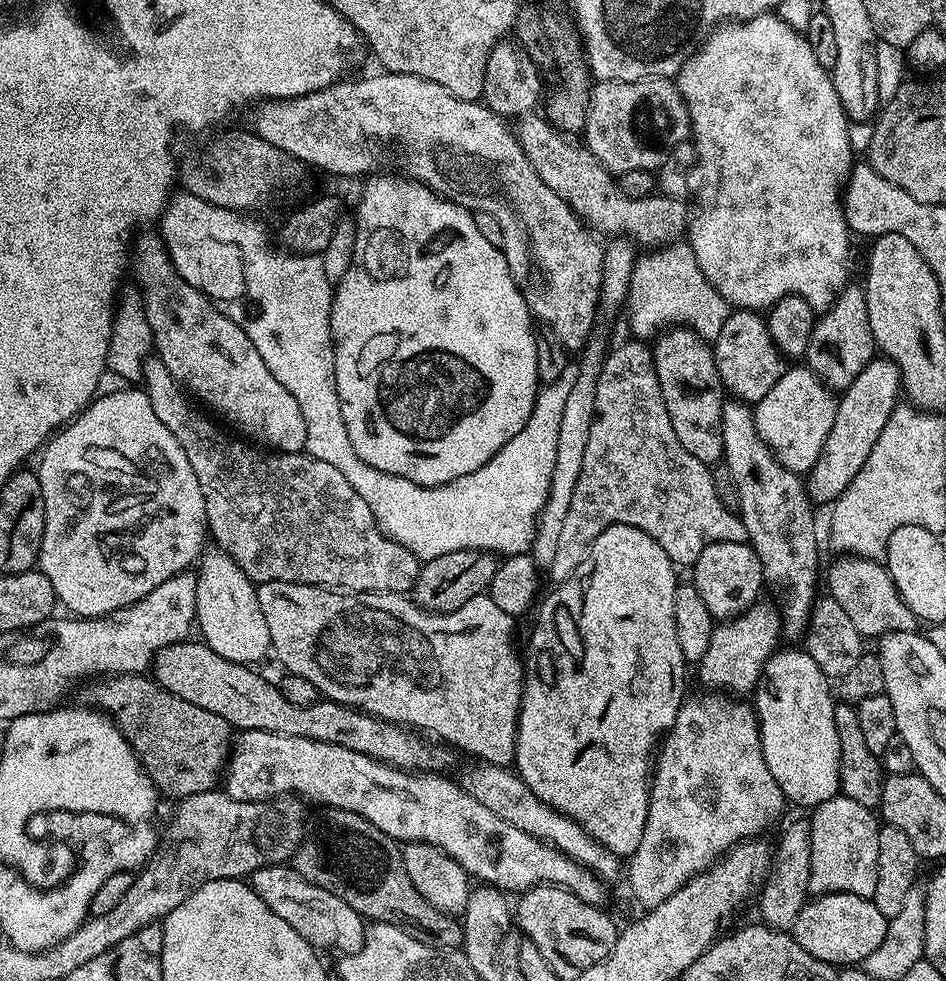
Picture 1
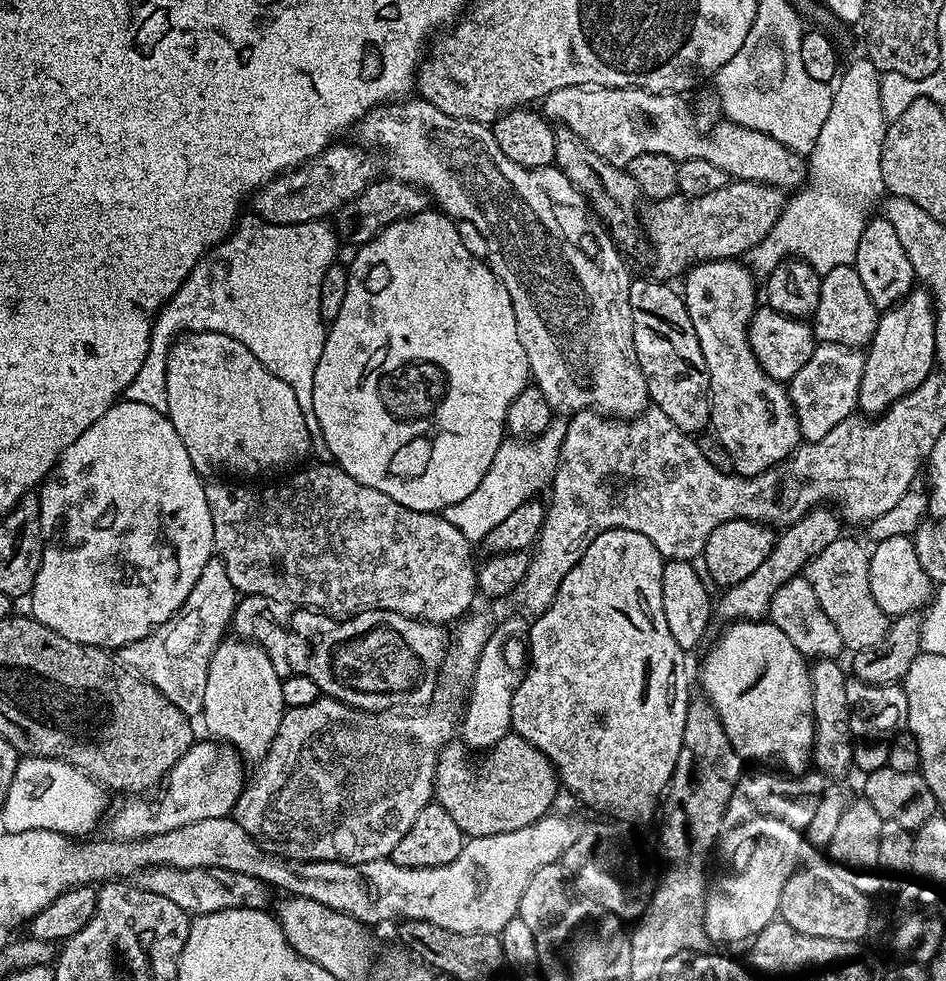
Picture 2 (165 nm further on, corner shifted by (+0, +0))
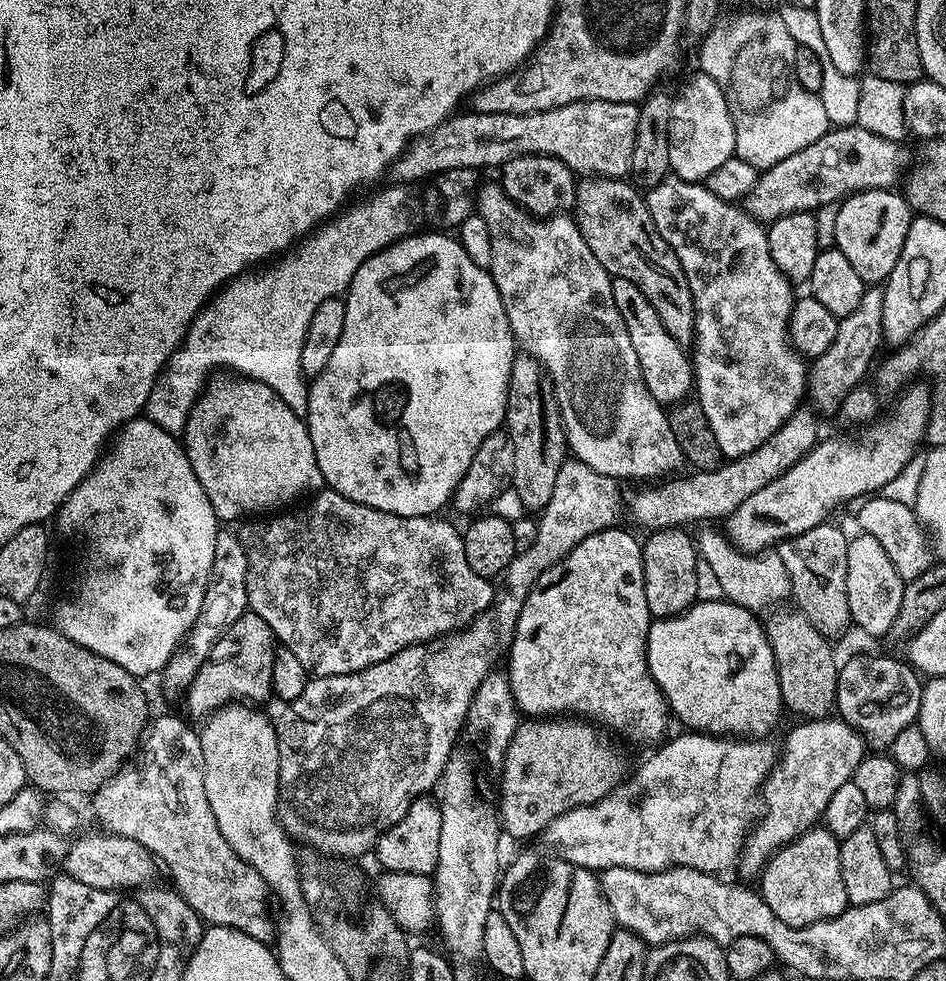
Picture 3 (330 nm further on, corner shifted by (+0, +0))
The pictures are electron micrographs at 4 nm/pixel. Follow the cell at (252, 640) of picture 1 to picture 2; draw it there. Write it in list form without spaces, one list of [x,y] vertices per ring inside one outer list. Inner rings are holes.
[[[236,642],[240,644],[217,643],[210,658],[210,668],[206,674],[206,694],[202,709],[202,721],[209,737],[231,746],[241,757],[259,761],[268,755],[268,748],[278,734],[278,726],[285,714],[282,698],[282,677],[274,670],[264,649],[255,642]]]

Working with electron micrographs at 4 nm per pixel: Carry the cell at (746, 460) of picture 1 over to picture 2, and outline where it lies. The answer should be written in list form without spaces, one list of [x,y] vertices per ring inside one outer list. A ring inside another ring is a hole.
[[[739,259],[705,260],[697,262],[683,273],[684,288],[682,295],[684,305],[690,314],[690,322],[694,326],[694,334],[698,336],[698,346],[706,358],[704,369],[710,378],[712,393],[711,431],[716,439],[726,446],[730,458],[736,467],[735,475],[757,476],[760,472],[768,472],[771,468],[787,460],[802,443],[800,423],[796,421],[796,412],[792,409],[792,398],[781,381],[770,378],[762,370],[758,358],[750,350],[748,341],[748,322],[756,313],[756,284],[752,276],[740,265]]]

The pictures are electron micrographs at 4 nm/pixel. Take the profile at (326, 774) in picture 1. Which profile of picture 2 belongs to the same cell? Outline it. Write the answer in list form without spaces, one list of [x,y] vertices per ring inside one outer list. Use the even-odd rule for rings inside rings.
[[[204,738],[201,744],[200,741],[192,743],[186,754],[182,754],[182,758],[178,758],[176,765],[168,771],[163,785],[164,797],[158,800],[159,811],[176,812],[177,821],[186,824],[228,816],[246,786],[246,775],[240,763],[237,753],[225,748],[223,743],[208,738]]]

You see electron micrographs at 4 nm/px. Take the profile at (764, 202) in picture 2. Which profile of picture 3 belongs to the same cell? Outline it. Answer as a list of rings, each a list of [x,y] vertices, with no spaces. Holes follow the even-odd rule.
[[[859,126],[833,127],[825,136],[818,138],[818,142],[810,142],[806,150],[798,150],[798,154],[790,154],[790,158],[782,158],[782,162],[763,169],[756,177],[754,190],[750,190],[750,194],[744,197],[742,207],[752,219],[771,222],[786,214],[815,213],[817,210],[827,209],[854,192],[864,191],[865,188],[891,189],[895,185],[892,183],[901,179],[902,169],[905,167],[904,156],[899,147],[901,145],[897,141],[879,137],[878,134],[872,134],[870,130]]]

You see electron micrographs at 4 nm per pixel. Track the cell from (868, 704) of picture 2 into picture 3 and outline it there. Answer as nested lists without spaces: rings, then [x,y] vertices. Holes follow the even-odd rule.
[[[852,656],[839,665],[836,673],[836,707],[839,719],[844,720],[864,740],[872,750],[891,749],[895,736],[906,726],[917,723],[922,702],[921,677],[908,664],[895,660],[892,656]]]

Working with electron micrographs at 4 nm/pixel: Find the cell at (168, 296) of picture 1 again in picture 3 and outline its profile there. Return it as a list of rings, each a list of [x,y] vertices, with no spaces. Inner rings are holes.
[[[222,374],[213,375],[205,383],[204,391],[196,399],[196,404],[192,408],[192,413],[188,416],[188,421],[182,433],[184,453],[190,458],[190,466],[194,466],[194,474],[198,477],[198,482],[202,482],[202,490],[206,490],[206,498],[210,498],[210,506],[214,506],[214,514],[217,521],[224,522],[224,520],[236,519],[236,521],[239,521],[241,518],[252,518],[257,514],[279,509],[284,506],[279,506],[279,504],[284,504],[287,500],[292,500],[295,496],[302,495],[303,492],[309,491],[308,493],[311,493],[313,490],[323,489],[325,483],[322,478],[322,470],[318,470],[318,458],[314,458],[314,442],[310,442],[310,434],[308,433],[305,417],[294,414],[294,410],[290,410],[290,406],[286,406],[286,402],[282,402],[280,395],[274,390],[270,390],[270,386],[266,386],[261,380],[252,380],[248,376],[241,374],[218,375]]]

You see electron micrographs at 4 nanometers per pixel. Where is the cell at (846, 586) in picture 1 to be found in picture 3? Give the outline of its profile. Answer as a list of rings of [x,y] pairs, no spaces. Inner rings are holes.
[[[825,522],[814,530],[806,530],[806,534],[784,540],[778,545],[782,563],[786,565],[786,574],[790,574],[791,599],[796,600],[795,607],[804,613],[804,617],[818,631],[829,638],[835,638],[853,623],[846,594],[849,539],[849,533],[835,528],[831,522]]]

